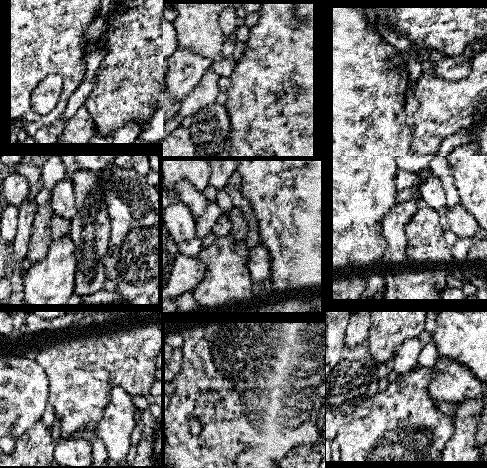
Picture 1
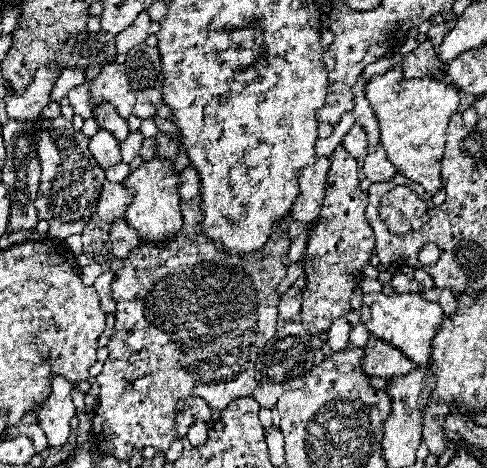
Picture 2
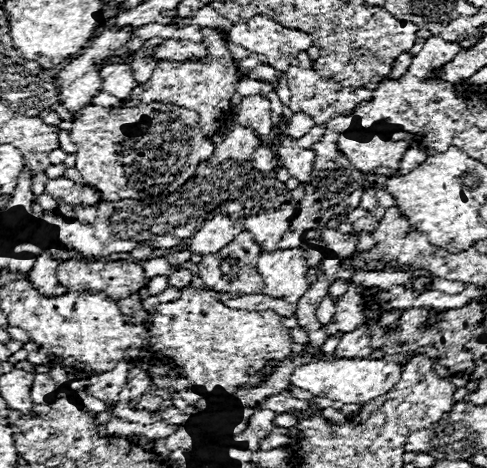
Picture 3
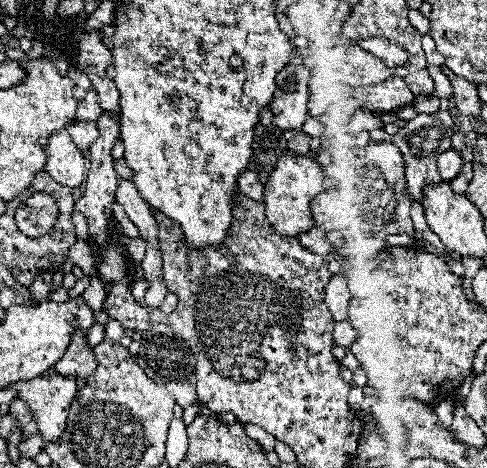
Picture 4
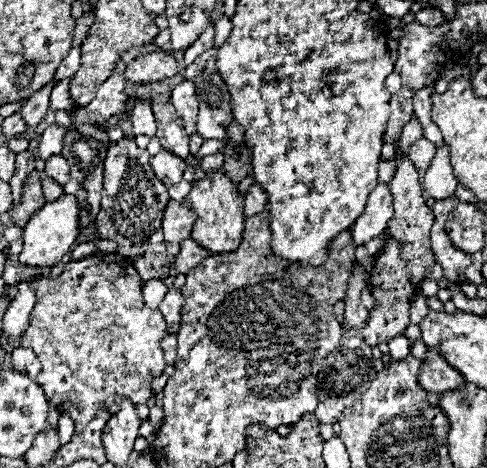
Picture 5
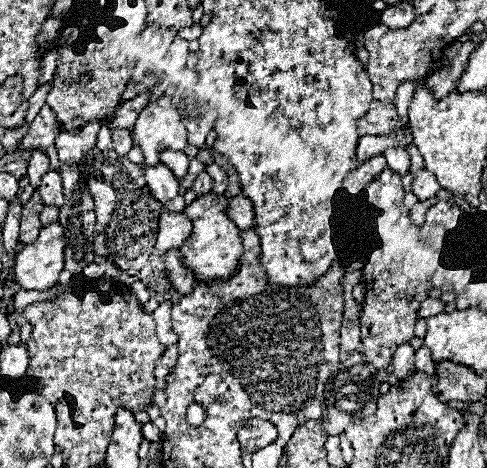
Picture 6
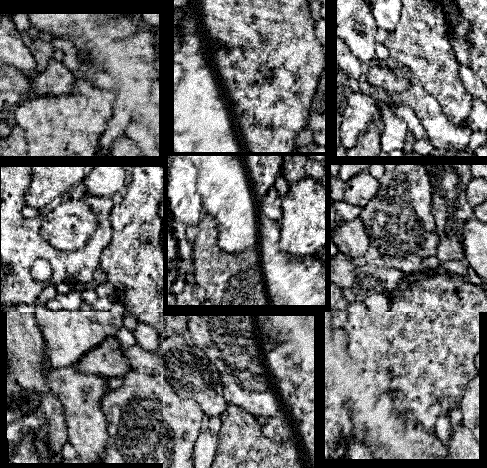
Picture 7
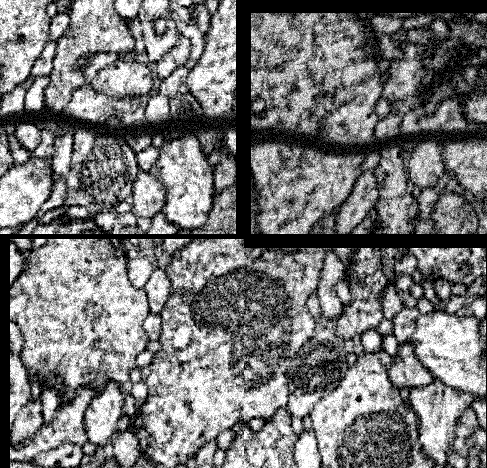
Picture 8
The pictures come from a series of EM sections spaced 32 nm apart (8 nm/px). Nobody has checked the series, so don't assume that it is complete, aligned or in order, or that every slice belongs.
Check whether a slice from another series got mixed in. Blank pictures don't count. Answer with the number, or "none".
3

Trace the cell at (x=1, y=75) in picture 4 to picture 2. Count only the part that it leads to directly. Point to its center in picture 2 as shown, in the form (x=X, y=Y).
(x=420, y=65)

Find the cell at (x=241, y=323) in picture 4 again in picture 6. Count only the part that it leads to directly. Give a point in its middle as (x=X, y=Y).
(x=250, y=349)

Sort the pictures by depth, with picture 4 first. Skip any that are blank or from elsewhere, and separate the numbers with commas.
4, 8, 5, 7, 2, 1, 6

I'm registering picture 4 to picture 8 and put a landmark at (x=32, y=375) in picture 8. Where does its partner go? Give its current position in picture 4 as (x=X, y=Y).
(x=464, y=390)

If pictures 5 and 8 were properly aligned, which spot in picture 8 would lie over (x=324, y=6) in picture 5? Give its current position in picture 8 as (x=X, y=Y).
(x=313, y=30)

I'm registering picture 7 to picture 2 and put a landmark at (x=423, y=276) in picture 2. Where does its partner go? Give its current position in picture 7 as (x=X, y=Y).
(x=47, y=292)

